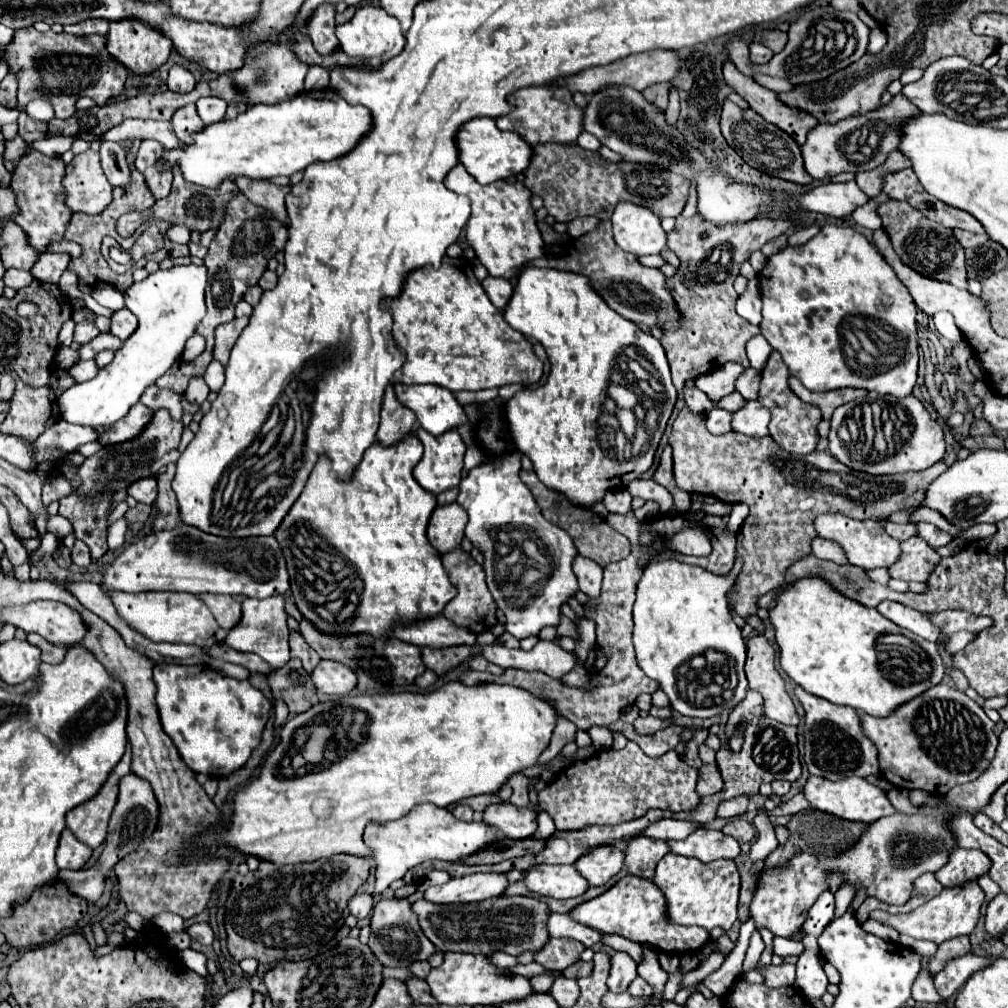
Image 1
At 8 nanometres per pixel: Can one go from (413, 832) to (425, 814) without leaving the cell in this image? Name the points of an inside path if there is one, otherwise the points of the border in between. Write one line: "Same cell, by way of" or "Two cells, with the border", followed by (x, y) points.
Same cell, by way of (417, 823)

